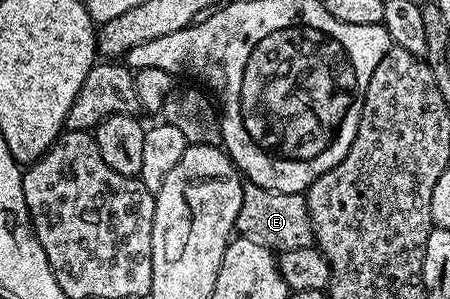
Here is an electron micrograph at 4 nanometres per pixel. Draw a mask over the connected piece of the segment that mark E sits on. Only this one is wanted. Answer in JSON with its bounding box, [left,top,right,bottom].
[235,183,313,254]

